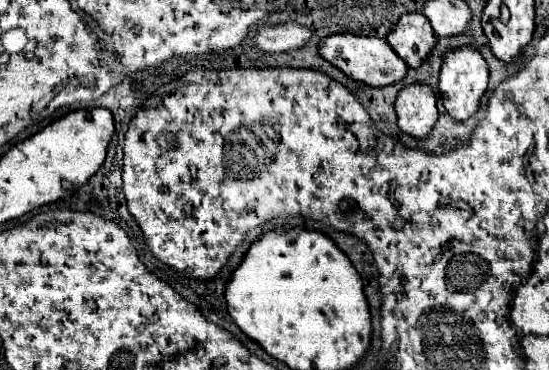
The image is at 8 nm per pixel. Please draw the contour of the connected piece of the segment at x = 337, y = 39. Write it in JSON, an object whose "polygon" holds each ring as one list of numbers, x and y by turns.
{"polygon":[[350,33,328,35,328,39,324,39,318,45,318,53,328,63,332,63,340,71,344,71,348,77,362,81,366,85,372,85,372,87,384,87,388,83,396,83,396,81,404,79,404,75,406,75,404,61,392,51,392,47,386,41,380,41,376,37,358,37,358,35,350,35]]}

